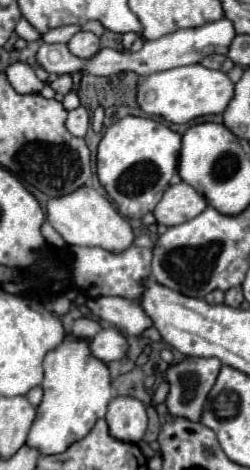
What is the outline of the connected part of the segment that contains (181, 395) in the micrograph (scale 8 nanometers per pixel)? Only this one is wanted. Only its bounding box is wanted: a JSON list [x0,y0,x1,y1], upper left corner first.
[165,358,221,420]

